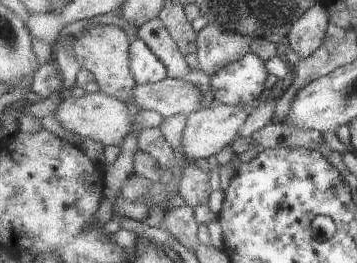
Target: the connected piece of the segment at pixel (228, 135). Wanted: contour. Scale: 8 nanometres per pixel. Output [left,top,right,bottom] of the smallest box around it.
[182,83,285,162]

